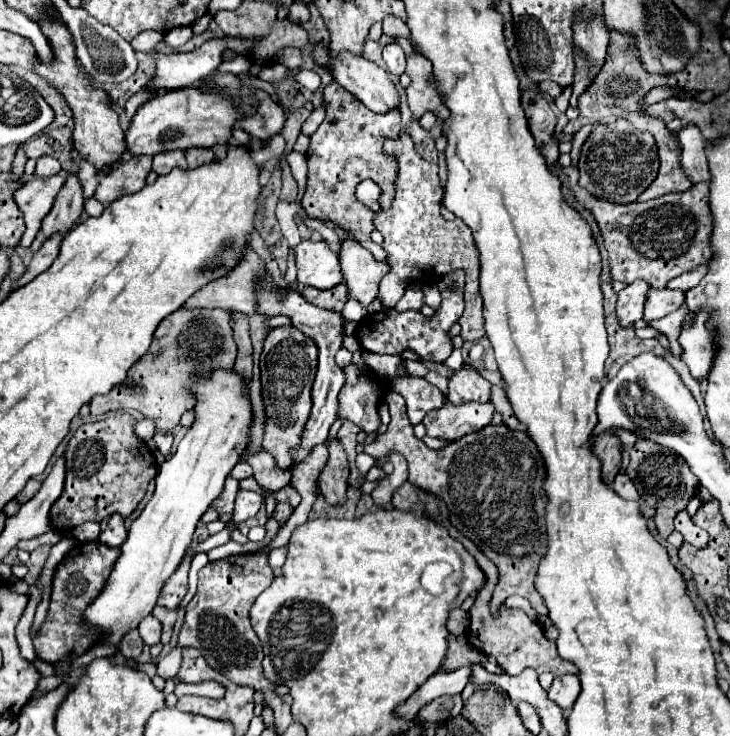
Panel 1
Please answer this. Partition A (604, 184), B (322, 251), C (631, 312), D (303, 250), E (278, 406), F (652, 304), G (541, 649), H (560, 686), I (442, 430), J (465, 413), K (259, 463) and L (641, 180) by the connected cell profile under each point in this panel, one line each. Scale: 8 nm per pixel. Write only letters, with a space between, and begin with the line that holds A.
A L
B D
C
E
F
G
H
I J
K

